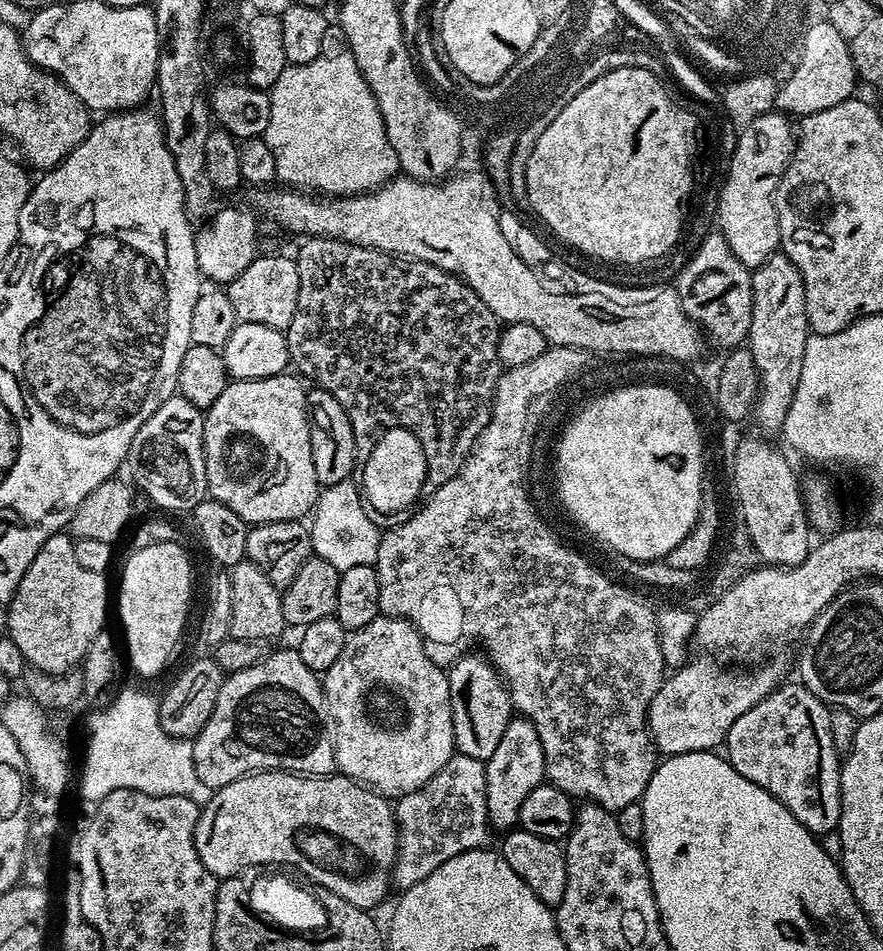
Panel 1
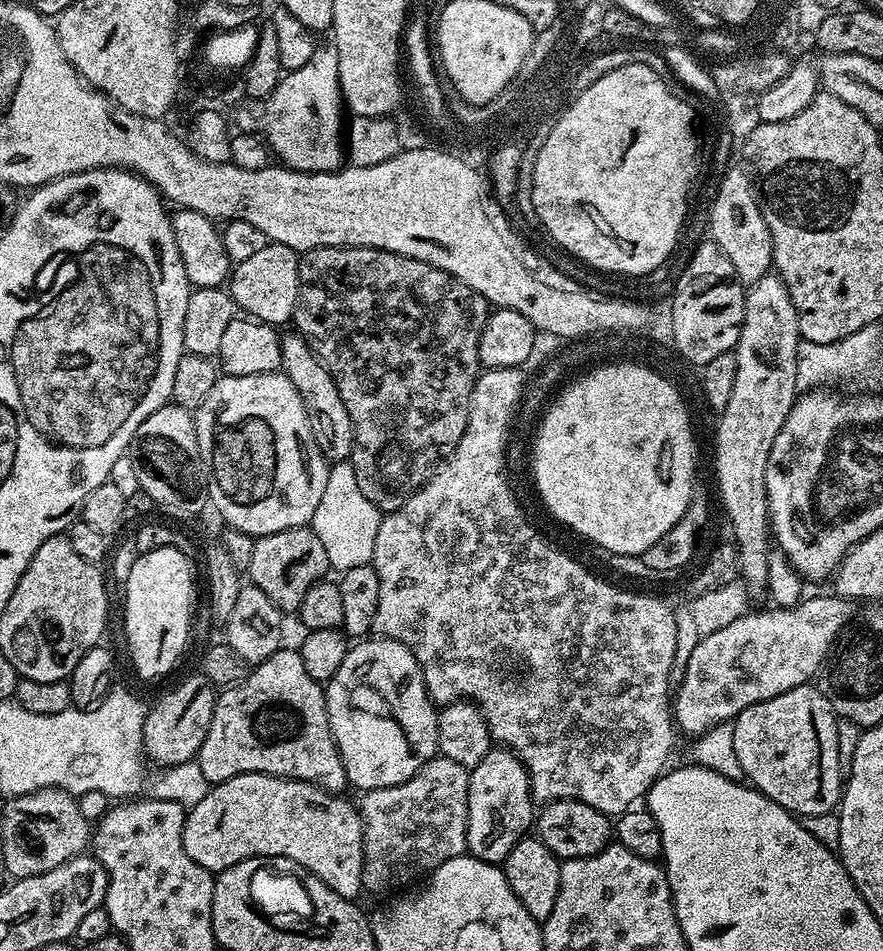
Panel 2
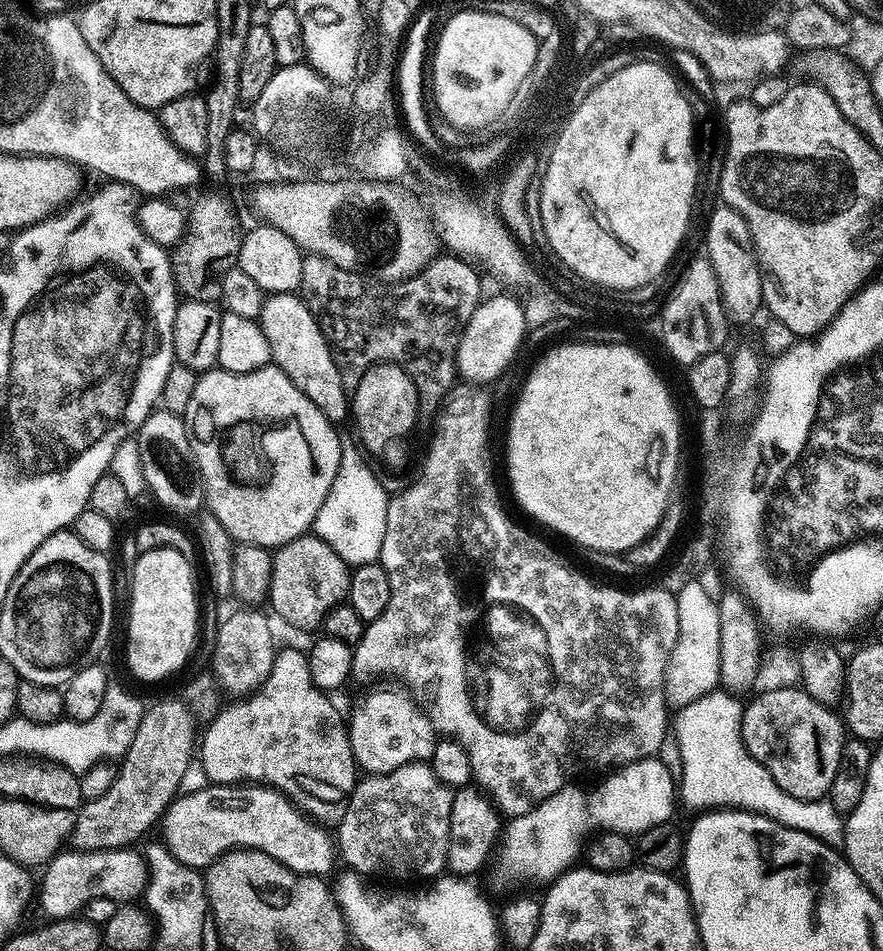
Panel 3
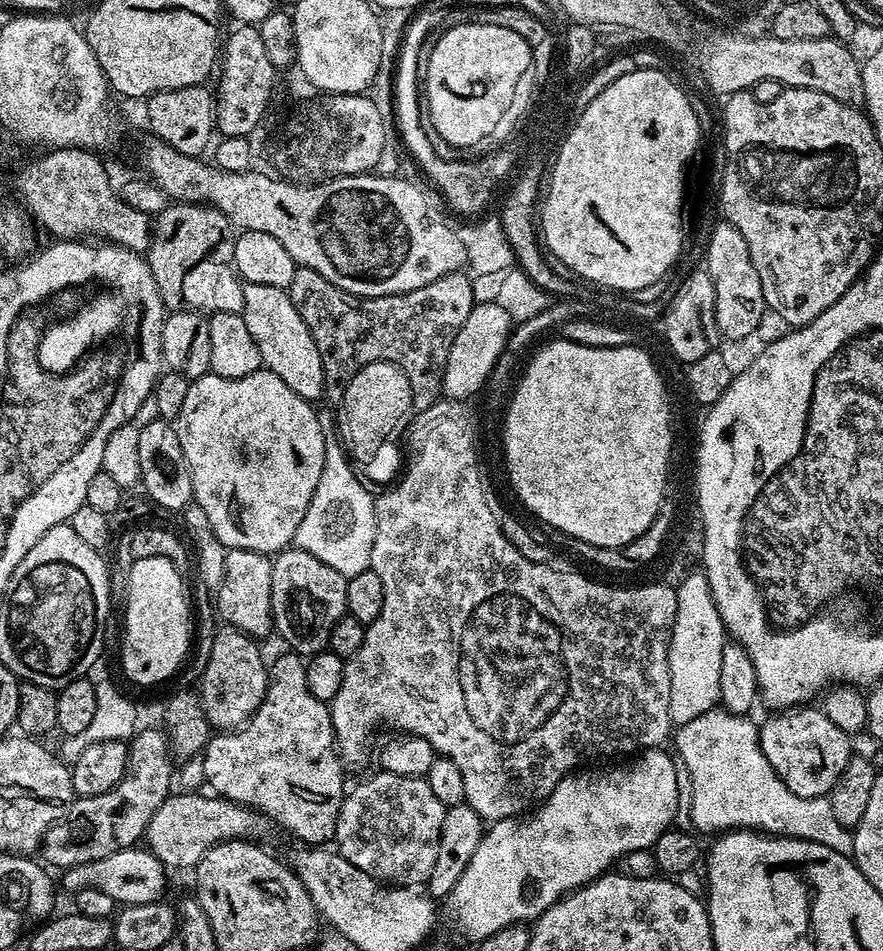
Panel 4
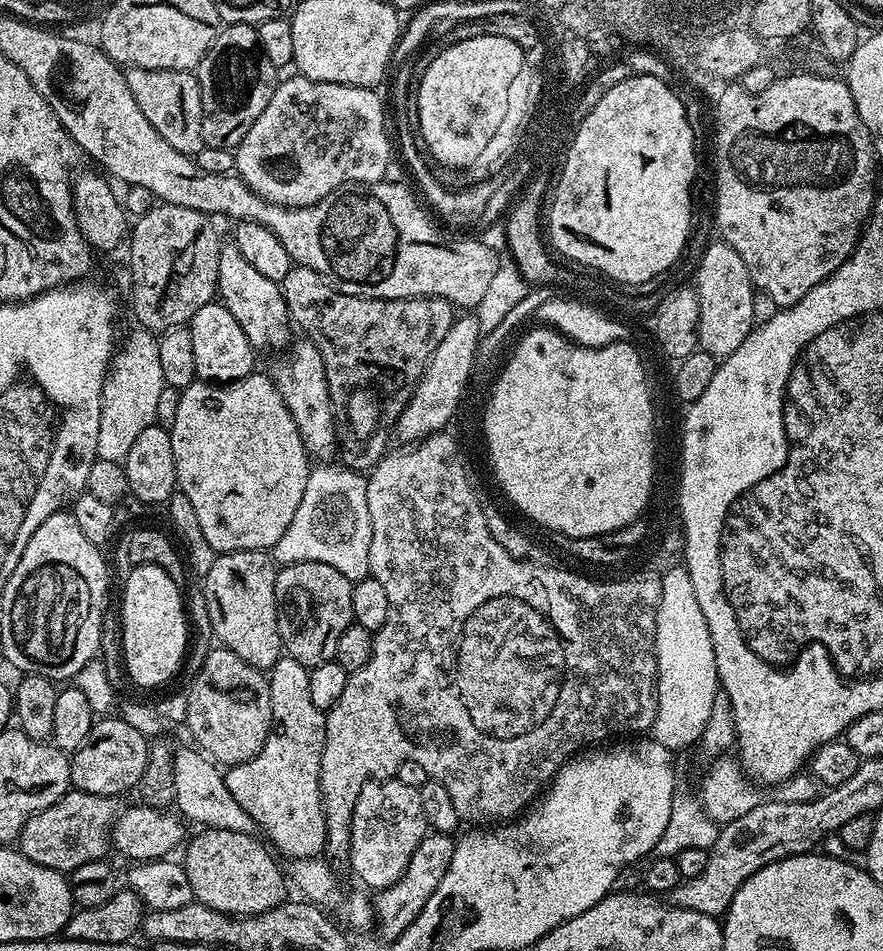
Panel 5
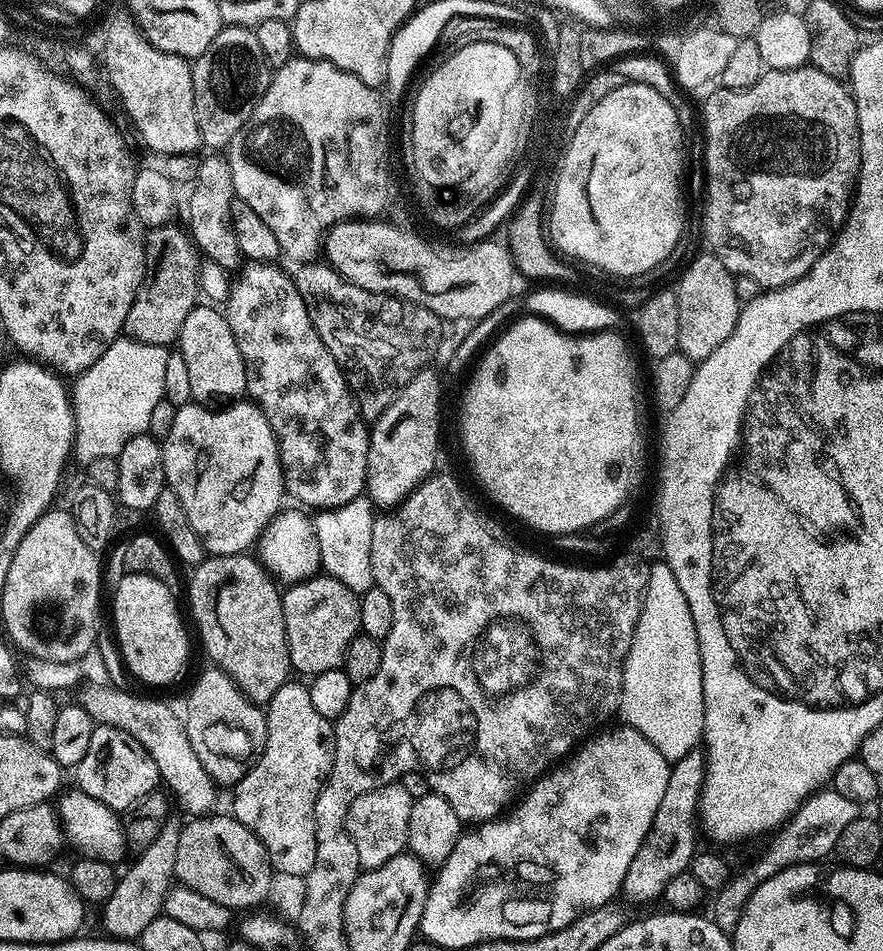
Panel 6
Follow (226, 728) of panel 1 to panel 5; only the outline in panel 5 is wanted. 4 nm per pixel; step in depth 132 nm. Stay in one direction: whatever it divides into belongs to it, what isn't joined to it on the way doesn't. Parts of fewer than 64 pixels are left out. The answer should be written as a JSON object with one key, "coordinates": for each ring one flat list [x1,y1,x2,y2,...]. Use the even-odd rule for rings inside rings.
{"coordinates":[[287,654,281,655,280,661,267,673,272,732,266,738,266,746,254,758,233,764,224,772,224,781,230,794,234,794,234,802,254,818,261,833,268,835,267,843,281,857,288,856,289,861,319,857,325,851,326,842,326,818,320,793,326,713,318,710,310,699,308,673,302,662]]}

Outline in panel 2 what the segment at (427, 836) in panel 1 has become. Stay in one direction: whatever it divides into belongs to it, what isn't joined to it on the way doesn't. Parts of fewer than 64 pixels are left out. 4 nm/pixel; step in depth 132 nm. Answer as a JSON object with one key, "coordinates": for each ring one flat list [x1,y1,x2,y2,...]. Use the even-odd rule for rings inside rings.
{"coordinates":[[439,754,425,762,406,782,398,786,375,788,363,793,358,800,360,821,364,823,364,865,362,882,367,891,388,892,411,880,427,877,433,868,455,856,465,855,466,818,468,817,469,769,450,762]]}

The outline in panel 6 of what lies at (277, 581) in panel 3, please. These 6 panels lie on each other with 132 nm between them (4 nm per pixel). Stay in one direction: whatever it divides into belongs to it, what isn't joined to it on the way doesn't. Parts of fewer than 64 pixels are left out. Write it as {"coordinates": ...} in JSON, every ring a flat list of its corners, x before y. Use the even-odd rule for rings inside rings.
{"coordinates":[[317,574,308,580,289,583,282,592,282,610,290,662,301,677,311,678,322,670,344,667,344,655,360,630,360,598,338,578]]}

